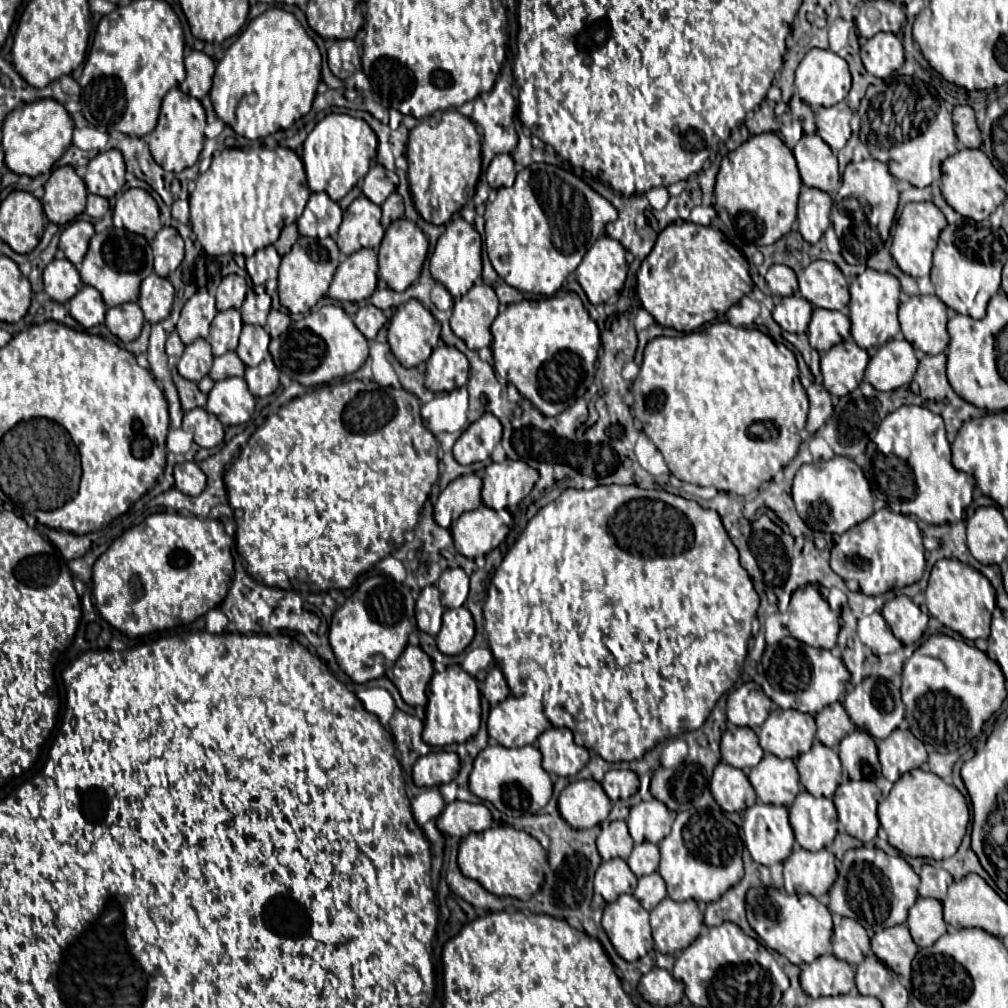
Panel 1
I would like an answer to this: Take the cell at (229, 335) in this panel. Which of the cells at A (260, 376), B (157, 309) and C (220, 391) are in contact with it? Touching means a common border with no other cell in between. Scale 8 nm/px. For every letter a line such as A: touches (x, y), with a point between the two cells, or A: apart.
A: apart
B: apart
C: apart

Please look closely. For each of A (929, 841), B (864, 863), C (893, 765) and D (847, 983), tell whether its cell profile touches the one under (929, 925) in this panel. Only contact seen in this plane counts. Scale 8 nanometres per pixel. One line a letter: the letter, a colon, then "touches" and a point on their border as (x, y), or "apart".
A: apart
B: touches (909, 908)
C: apart
D: apart

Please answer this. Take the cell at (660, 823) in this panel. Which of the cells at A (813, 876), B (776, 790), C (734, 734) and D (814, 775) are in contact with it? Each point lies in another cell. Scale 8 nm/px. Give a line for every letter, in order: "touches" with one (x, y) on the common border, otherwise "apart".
A: apart
B: apart
C: apart
D: apart

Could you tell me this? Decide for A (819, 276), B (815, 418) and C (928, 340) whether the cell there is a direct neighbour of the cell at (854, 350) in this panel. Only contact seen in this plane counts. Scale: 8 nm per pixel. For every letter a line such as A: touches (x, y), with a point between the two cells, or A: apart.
A: apart
B: touches (827, 390)
C: apart

